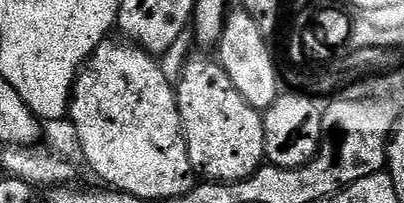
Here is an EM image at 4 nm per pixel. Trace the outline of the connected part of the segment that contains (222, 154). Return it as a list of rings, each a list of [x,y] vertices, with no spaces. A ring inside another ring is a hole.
[[[199,56],[196,60],[189,61],[179,76],[179,84],[177,80],[175,101],[179,103],[183,137],[189,150],[191,170],[196,177],[217,184],[248,180],[264,163],[265,130],[260,109],[249,106],[249,102],[241,98],[237,86],[233,86],[229,74],[223,69],[218,59],[206,60],[205,57]]]

